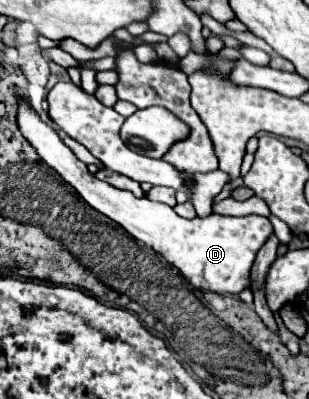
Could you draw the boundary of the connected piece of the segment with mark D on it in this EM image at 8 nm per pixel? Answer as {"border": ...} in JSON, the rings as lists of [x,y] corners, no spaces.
{"border":[[[21,101],[19,107],[19,129],[23,137],[37,149],[39,157],[53,167],[73,189],[99,213],[109,217],[111,221],[119,223],[131,237],[143,241],[153,251],[163,255],[173,267],[177,267],[183,277],[195,289],[209,289],[217,293],[231,293],[239,295],[243,289],[249,289],[251,281],[251,265],[255,261],[257,251],[273,233],[273,227],[267,217],[247,215],[247,217],[223,217],[211,213],[207,217],[183,219],[179,217],[169,205],[153,203],[147,197],[137,199],[133,193],[115,189],[103,181],[99,181],[93,173],[89,173],[87,165],[83,165],[71,149],[59,139],[59,135],[41,121],[41,117]]]}

